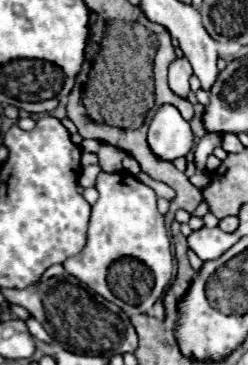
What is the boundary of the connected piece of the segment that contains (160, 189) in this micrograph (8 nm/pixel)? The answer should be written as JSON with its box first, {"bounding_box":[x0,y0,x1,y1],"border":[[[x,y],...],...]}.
{"bounding_box":[136,172,174,200],"border":[[[138,172],[138,174],[136,174],[136,178],[138,178],[140,182],[144,182],[146,186],[152,188],[158,197],[164,196],[166,200],[172,200],[172,198],[174,198],[174,190],[172,190],[170,186],[166,186],[166,184],[162,184],[162,182],[152,180],[152,178],[150,178],[150,176],[146,176],[144,172]]]}

